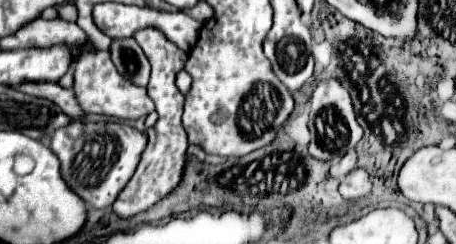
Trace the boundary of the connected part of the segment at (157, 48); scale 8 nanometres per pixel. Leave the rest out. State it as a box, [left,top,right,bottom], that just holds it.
[113,29,189,219]

